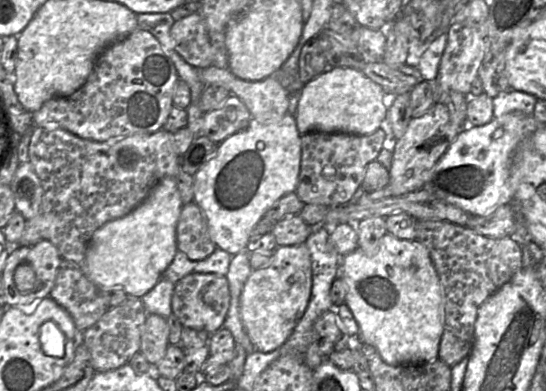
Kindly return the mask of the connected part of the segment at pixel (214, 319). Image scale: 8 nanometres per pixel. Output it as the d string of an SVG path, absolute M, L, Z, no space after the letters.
M191 273L175 284L172 314L184 327L213 334L223 327L230 306L230 290L226 276L214 273Z

